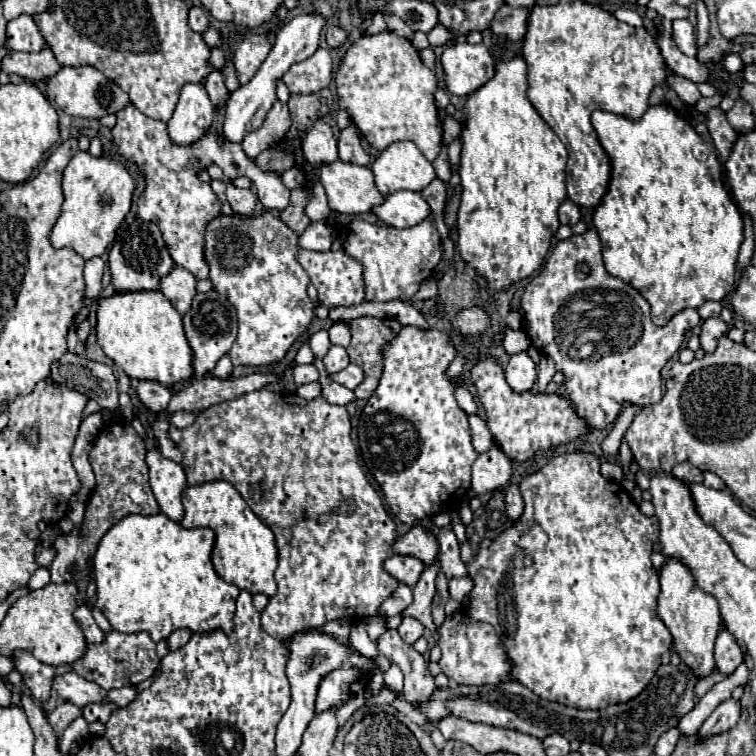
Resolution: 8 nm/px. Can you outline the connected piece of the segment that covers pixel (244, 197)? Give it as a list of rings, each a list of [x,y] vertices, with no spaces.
[[[228,183],[226,199],[228,199],[232,211],[240,217],[252,217],[254,209],[258,205],[258,197],[250,189],[236,189],[232,183]]]

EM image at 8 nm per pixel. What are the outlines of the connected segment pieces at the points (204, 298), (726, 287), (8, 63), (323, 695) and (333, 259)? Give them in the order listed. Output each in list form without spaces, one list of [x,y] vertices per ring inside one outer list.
[[[212,289],[208,293],[198,293],[194,297],[190,311],[184,315],[186,337],[194,351],[194,379],[202,379],[204,375],[208,375],[218,363],[218,359],[230,351],[236,339],[236,329],[238,329],[236,323],[238,323],[236,311],[226,299],[226,295],[220,295],[218,291]]]
[[[656,105],[650,107],[646,111],[646,115],[640,121],[630,121],[622,115],[614,115],[608,111],[594,111],[592,113],[592,125],[598,133],[598,139],[604,147],[604,151],[610,155],[612,159],[612,181],[610,181],[610,189],[604,195],[602,203],[596,207],[594,211],[594,227],[600,235],[602,241],[602,255],[604,255],[604,265],[608,269],[610,275],[622,279],[624,283],[632,285],[652,307],[652,321],[662,327],[666,325],[676,313],[692,307],[698,309],[702,303],[706,301],[722,301],[724,297],[728,297],[732,291],[736,291],[736,259],[738,259],[738,251],[740,245],[744,241],[744,219],[742,213],[738,211],[738,207],[734,205],[730,193],[724,189],[722,183],[722,163],[716,155],[716,149],[709,143],[705,142],[690,123],[686,123],[670,105]]]
[[[42,49],[38,53],[20,53],[20,51],[8,51],[8,55],[2,59],[2,71],[16,73],[28,81],[46,83],[50,77],[54,77],[62,65],[58,63],[52,49]]]
[[[354,665],[330,671],[318,687],[316,693],[316,715],[328,709],[340,709],[356,697],[362,697],[370,691],[372,673],[366,669],[358,669]]]
[[[302,249],[296,255],[298,263],[304,267],[304,271],[310,275],[310,281],[318,289],[318,299],[322,301],[324,307],[334,307],[334,305],[358,305],[364,301],[364,283],[362,283],[362,265],[354,263],[346,253],[342,251],[308,251]]]

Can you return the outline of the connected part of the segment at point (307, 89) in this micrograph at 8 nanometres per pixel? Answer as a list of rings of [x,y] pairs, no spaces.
[[[318,49],[310,59],[292,65],[284,73],[284,83],[290,93],[316,93],[332,81],[332,57],[328,49]]]

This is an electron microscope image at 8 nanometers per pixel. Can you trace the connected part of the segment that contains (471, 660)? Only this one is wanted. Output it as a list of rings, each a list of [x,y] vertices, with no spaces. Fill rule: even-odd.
[[[458,611],[452,619],[442,623],[438,645],[442,649],[442,659],[438,663],[442,673],[460,685],[498,685],[510,681],[510,665],[506,663],[506,655],[490,623],[474,621],[466,613]]]

